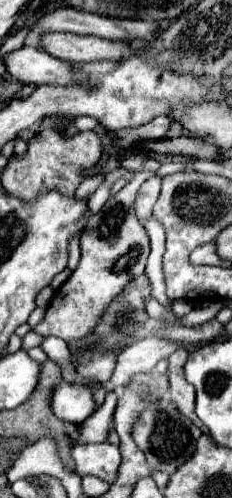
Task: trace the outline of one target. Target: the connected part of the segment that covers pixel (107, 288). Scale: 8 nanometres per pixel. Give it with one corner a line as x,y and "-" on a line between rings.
139,171
135,177
109,201
103,205
99,213
95,213
87,227
81,233
81,261
79,267
71,273
71,277
55,291
53,303
47,307
45,319
33,329
39,335
55,335
65,341
81,339
95,329
95,323
103,319
103,311
111,305
111,299
123,291
127,281
137,279
145,271
147,255
149,255
149,237
143,225
135,217
135,197
145,179
149,179
151,171

